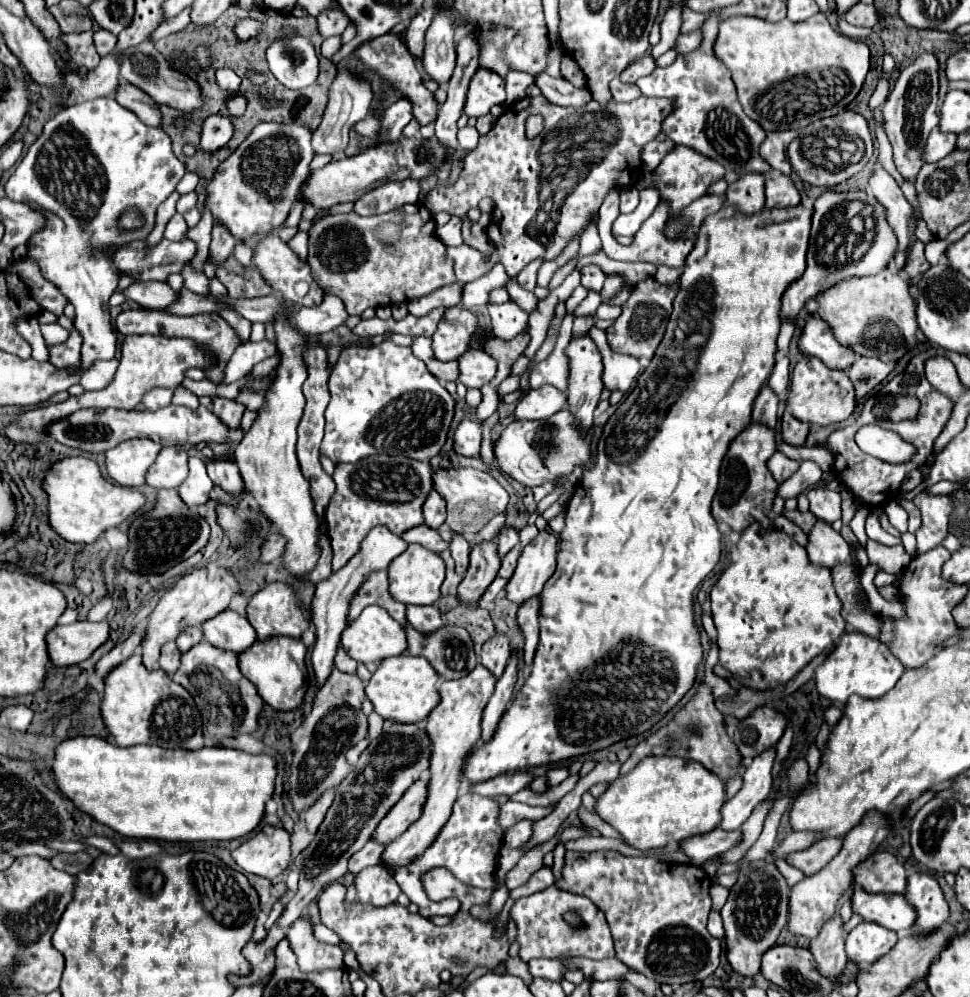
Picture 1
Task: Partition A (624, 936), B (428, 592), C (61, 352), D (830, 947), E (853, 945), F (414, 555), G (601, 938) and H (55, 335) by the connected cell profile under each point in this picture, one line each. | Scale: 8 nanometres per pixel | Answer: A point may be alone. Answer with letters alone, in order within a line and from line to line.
A
B F
C
D
E
G
H

